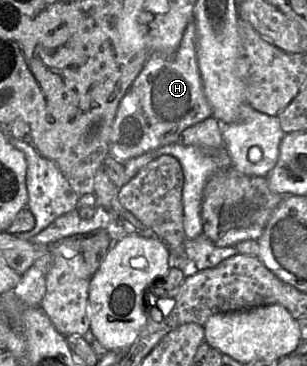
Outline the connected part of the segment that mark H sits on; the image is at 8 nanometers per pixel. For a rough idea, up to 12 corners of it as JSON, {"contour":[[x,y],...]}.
{"contour":[[191,20],[121,100],[109,156],[179,142],[212,117]]}

